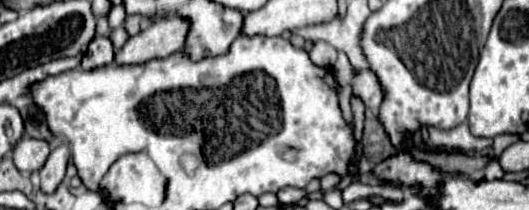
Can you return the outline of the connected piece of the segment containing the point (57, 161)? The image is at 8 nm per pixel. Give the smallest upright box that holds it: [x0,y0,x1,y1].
[39,142,71,192]

